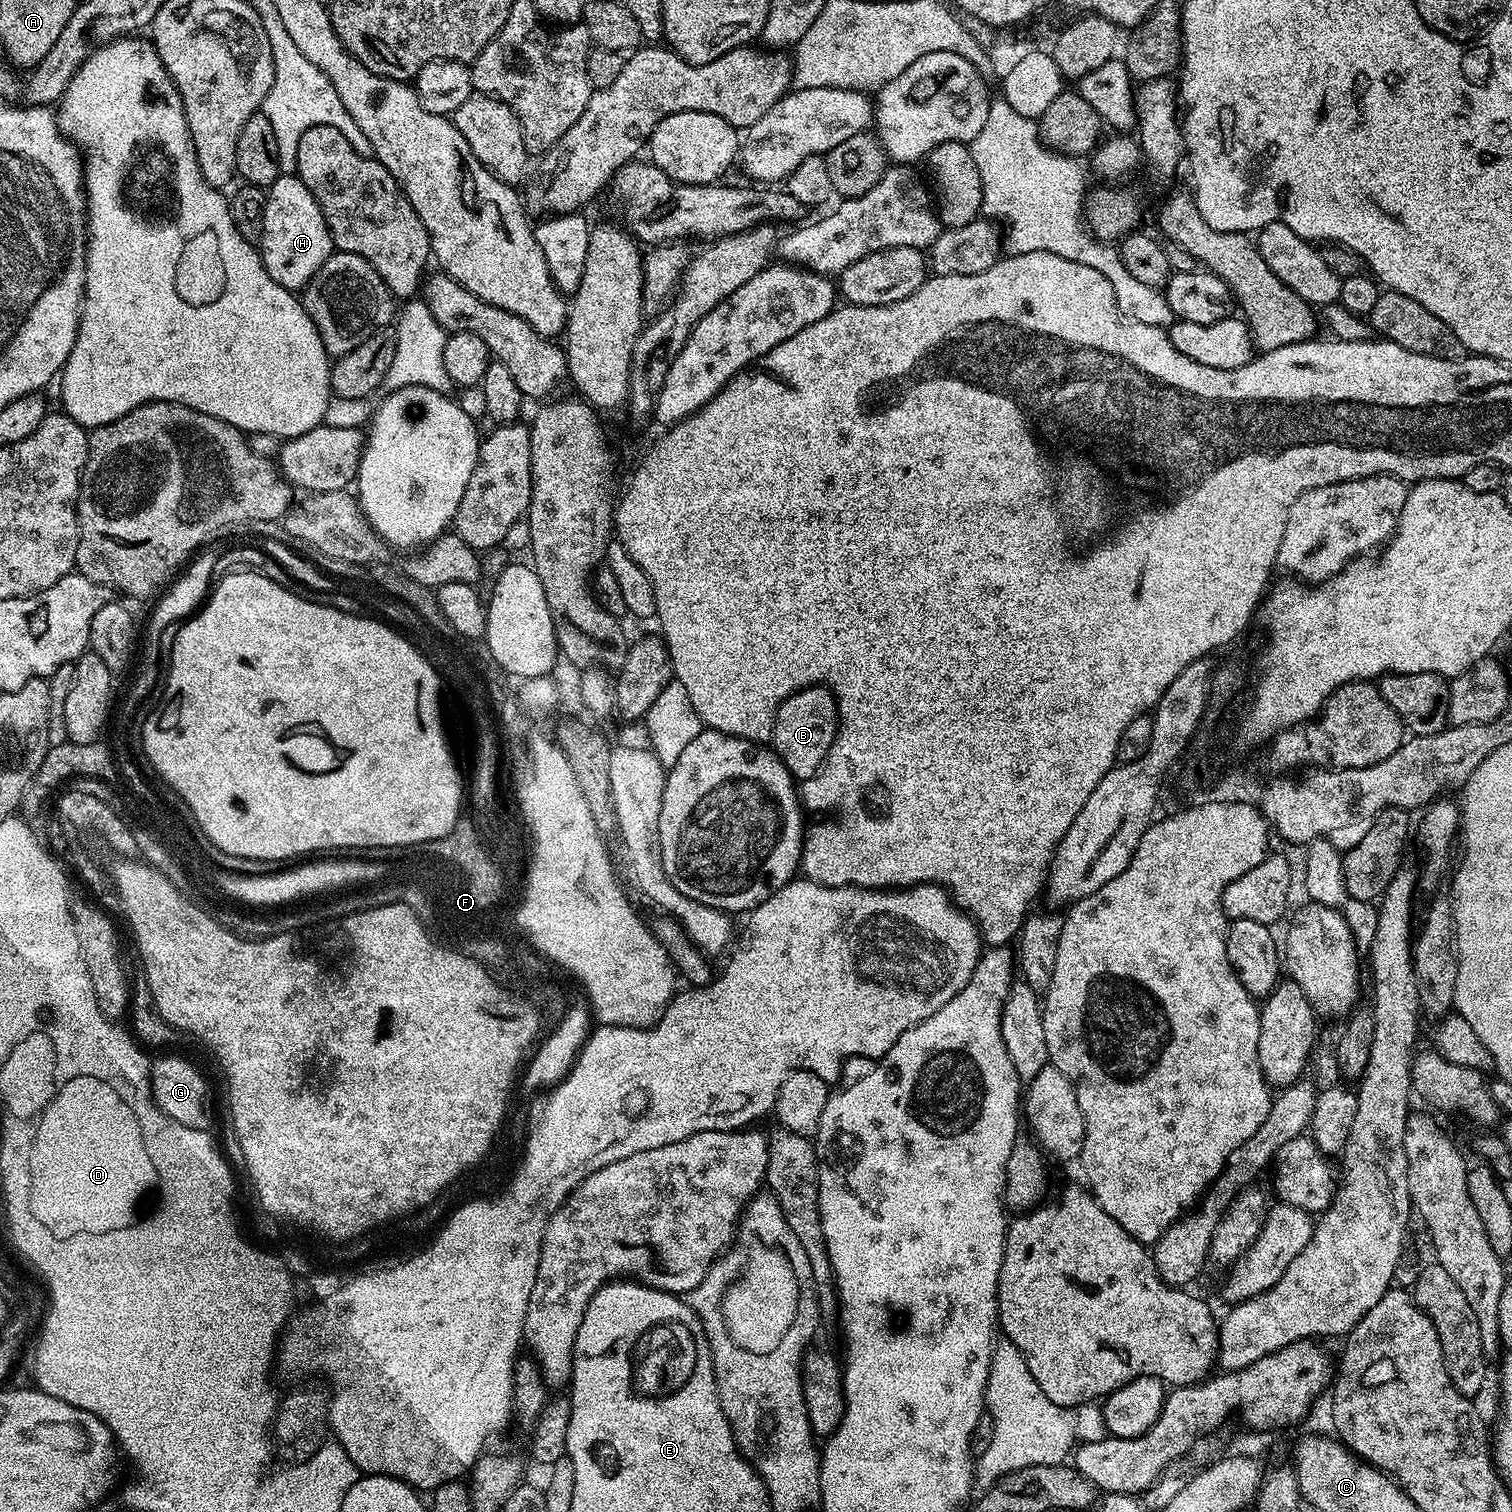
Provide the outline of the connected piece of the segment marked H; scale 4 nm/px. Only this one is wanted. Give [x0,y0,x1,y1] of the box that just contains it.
[258,174,334,290]

